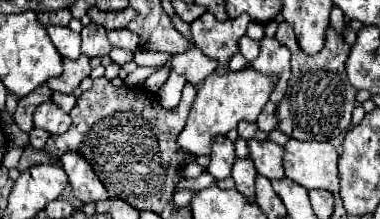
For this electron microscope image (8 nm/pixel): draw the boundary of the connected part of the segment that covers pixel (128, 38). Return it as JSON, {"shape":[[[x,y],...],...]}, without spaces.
{"shape":[[[129,29],[109,31],[109,41],[113,47],[121,47],[125,51],[137,51],[139,49],[139,35],[129,31]]]}

